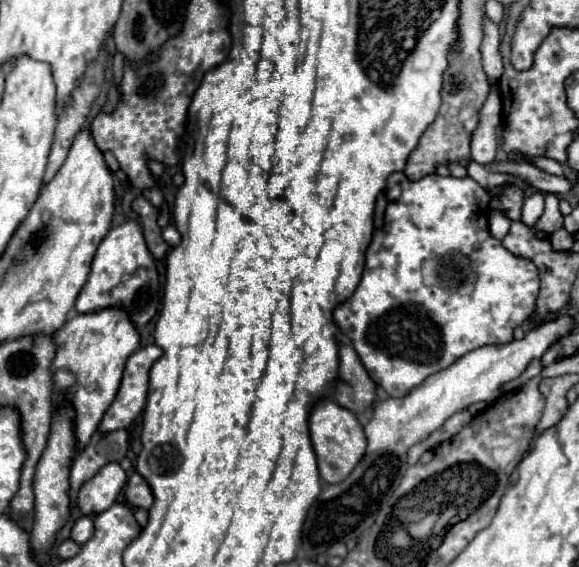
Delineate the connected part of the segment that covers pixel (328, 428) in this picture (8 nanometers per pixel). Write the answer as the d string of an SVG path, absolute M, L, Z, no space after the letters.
M324 399L320 403L316 403L316 407L312 409L310 415L310 437L312 437L312 445L318 457L318 469L320 469L320 477L326 483L340 483L344 481L352 469L358 465L358 461L362 459L364 451L366 451L366 435L364 435L364 427L358 423L356 415L350 413L348 409L342 409L340 405Z

